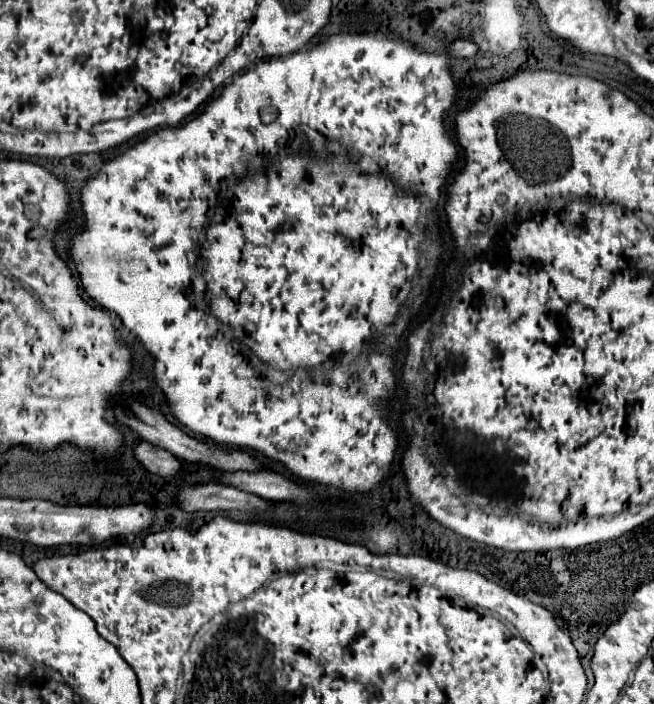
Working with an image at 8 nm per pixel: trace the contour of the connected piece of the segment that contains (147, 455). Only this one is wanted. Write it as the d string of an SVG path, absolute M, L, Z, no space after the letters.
M140 441L134 447L134 459L140 465L144 465L150 473L156 473L162 477L172 477L180 471L180 463L172 453L160 449L160 447L148 445L146 441Z

